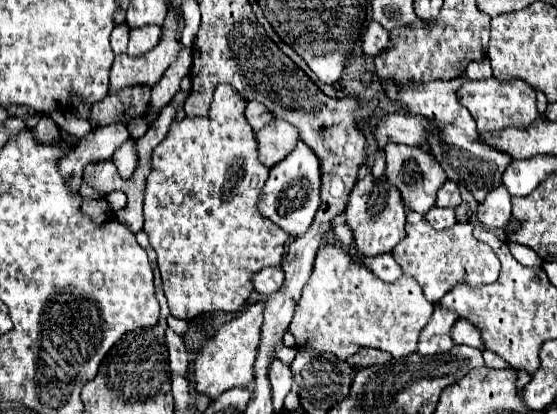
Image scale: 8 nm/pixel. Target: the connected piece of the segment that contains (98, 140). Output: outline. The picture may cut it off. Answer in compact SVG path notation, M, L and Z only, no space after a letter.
M123 124L97 126L91 134L81 138L79 144L59 162L61 176L67 180L71 190L79 190L81 174L87 164L109 160L127 138L129 132Z

